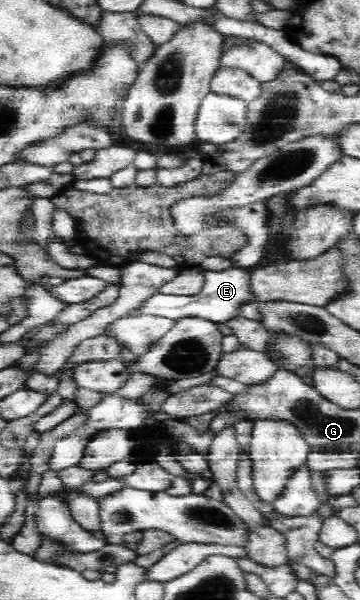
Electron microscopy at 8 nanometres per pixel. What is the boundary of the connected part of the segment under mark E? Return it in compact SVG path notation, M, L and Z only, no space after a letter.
M233 267L227 271L206 271L206 273L204 288L197 295L165 295L159 292L140 305L142 313L161 315L172 320L177 319L177 317L185 317L185 315L201 315L218 323L227 324L231 320L243 318L241 309L249 303L258 301L251 285L250 269Z

